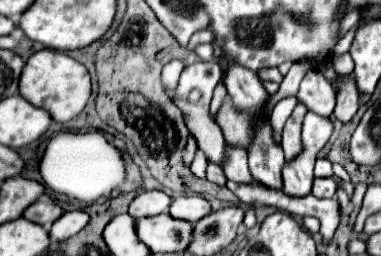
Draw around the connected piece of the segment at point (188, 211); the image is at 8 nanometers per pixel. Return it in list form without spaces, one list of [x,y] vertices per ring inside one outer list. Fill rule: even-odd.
[[[182,196],[182,198],[176,198],[168,210],[174,218],[180,218],[180,220],[190,220],[190,222],[196,222],[204,216],[208,216],[208,212],[212,212],[212,206],[206,198],[202,196]]]

